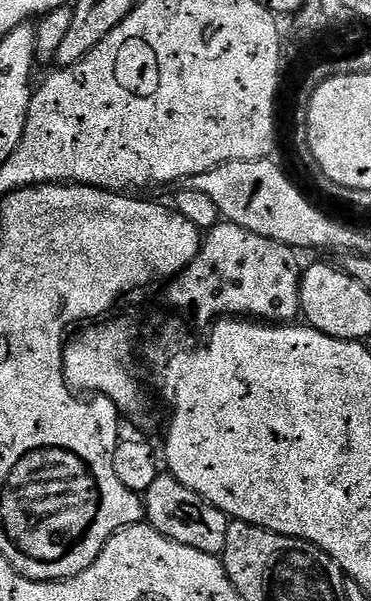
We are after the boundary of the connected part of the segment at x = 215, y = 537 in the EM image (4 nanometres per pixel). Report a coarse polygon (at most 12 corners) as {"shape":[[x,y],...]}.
{"shape":[[175,476],[144,493],[144,520],[209,556],[231,521]]}

